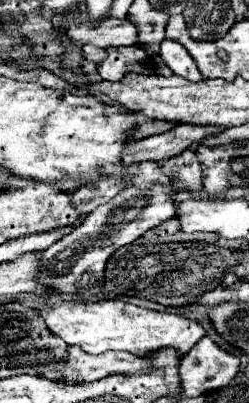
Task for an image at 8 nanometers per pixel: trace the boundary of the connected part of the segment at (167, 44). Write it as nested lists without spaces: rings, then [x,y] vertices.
[[[165,38],[161,42],[161,58],[165,60],[165,64],[177,74],[187,80],[197,82],[203,80],[203,76],[197,70],[197,64],[193,62],[193,58],[189,56],[189,52],[175,40]]]

